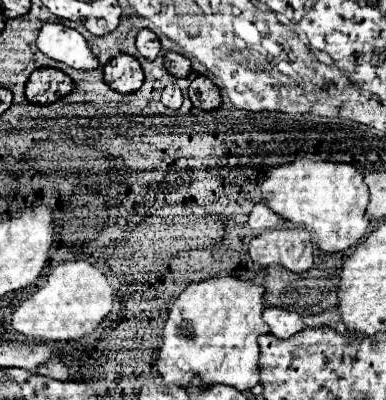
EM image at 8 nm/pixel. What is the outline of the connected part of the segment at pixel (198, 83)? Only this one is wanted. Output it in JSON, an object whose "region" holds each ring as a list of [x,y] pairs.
{"region":[[[196,76],[192,80],[188,96],[190,96],[192,104],[198,110],[206,110],[208,112],[208,110],[218,110],[222,106],[218,86],[212,80],[208,80],[206,76]]]}

